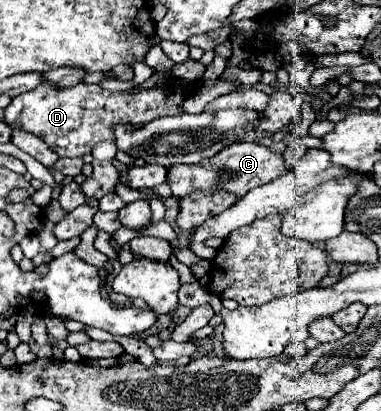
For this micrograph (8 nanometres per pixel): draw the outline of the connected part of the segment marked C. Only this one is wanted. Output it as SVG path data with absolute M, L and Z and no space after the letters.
M234 143L220 151L218 155L204 159L196 165L174 165L168 171L168 181L172 187L172 195L176 199L182 199L190 191L202 189L202 191L212 191L216 187L224 187L226 191L234 191L236 195L244 195L250 189L270 183L272 179L284 175L288 171L286 159L282 153L274 153L272 149L260 145L260 143Z

